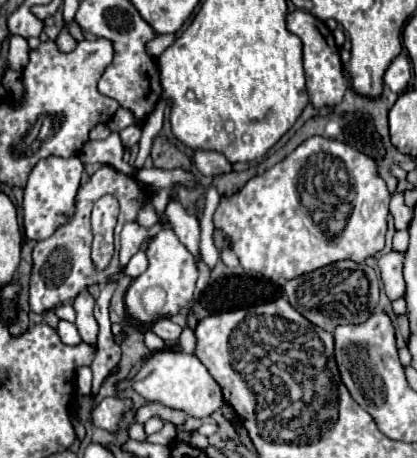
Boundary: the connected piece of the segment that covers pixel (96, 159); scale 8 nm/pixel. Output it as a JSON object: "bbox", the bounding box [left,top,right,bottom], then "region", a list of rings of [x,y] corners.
{"bbox":[79,133,138,177],"region":[[[112,133],[108,139],[88,141],[81,150],[79,157],[84,164],[106,163],[123,173],[135,177],[138,172],[134,166],[122,163],[124,147],[118,133]]]}

